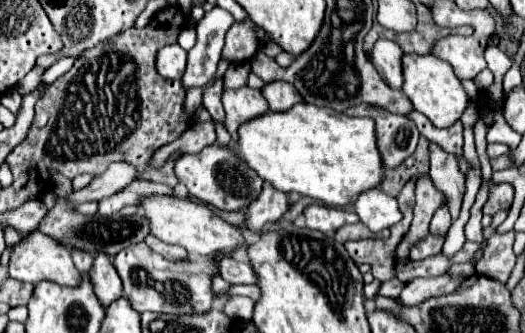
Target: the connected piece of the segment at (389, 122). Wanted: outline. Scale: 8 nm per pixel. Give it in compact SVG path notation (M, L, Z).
M368 103L350 107L346 111L350 117L372 117L376 121L376 137L378 137L378 149L382 153L384 165L388 169L400 165L406 157L410 157L418 143L418 129L412 119L406 115L394 115L380 107L370 107Z

